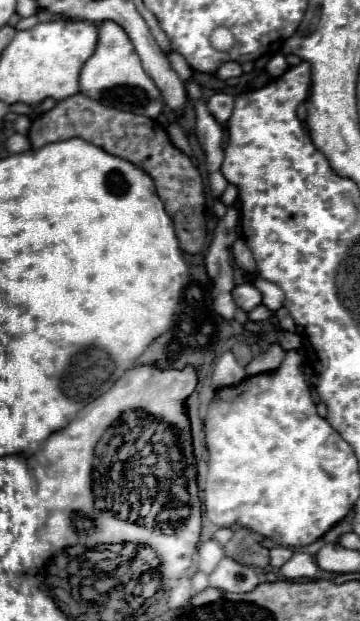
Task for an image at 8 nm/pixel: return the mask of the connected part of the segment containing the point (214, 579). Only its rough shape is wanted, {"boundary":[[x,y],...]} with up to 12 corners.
{"boundary":[[223,558],[209,584],[225,592],[251,592],[259,584],[255,568]]}

